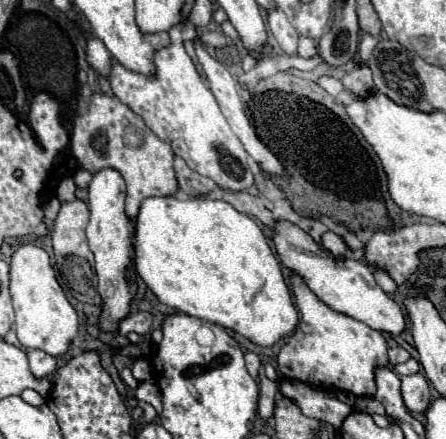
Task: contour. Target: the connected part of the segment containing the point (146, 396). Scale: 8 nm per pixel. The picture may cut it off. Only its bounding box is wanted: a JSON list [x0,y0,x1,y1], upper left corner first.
[134,381,162,413]

